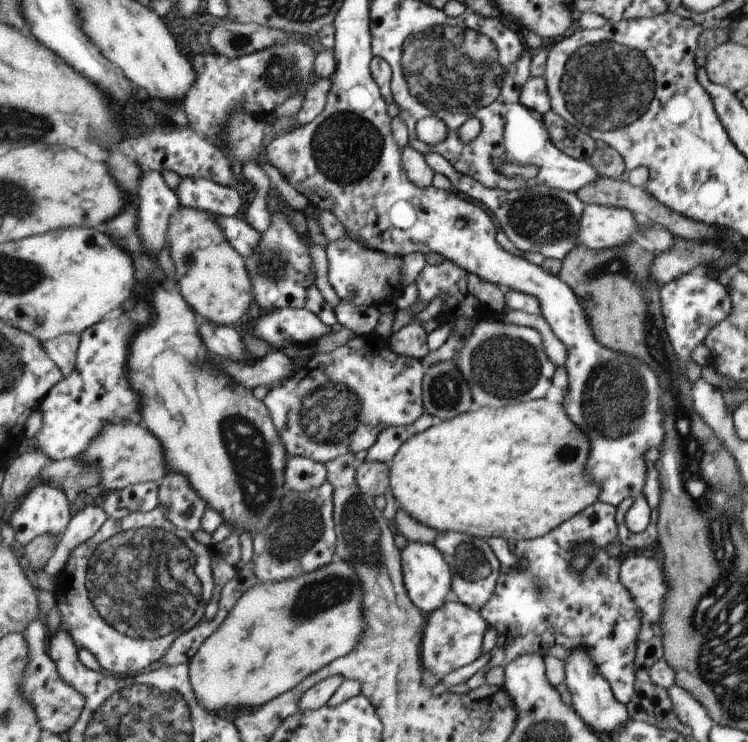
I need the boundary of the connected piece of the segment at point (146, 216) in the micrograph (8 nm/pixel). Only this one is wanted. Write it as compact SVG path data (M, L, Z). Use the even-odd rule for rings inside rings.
M145 171L138 191L141 206L139 226L149 252L161 252L167 242L171 218L180 210L181 202L175 191L165 184L163 174Z

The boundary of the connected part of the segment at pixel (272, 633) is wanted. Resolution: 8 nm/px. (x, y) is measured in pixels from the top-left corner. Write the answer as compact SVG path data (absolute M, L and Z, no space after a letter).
M339 558L328 567L317 569L300 578L257 584L237 602L228 618L204 641L197 656L190 663L193 688L199 698L199 704L213 713L227 706L259 709L271 700L293 691L310 675L357 648L365 632L365 624L361 624L359 612L361 602L363 589L360 588L356 569Z

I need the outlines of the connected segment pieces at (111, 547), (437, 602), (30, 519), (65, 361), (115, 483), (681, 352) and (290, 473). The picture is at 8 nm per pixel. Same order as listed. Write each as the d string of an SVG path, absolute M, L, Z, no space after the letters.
M160 504L153 511L133 512L130 516L123 519L110 517L93 538L73 550L69 563L58 576L59 584L57 584L57 589L54 592L58 601L57 608L62 614L61 628L71 636L74 644L79 649L88 649L99 660L103 669L119 674L137 675L137 672L143 673L147 666L151 666L151 664L155 664L155 662L163 658L179 636L192 630L205 617L206 607L210 604L215 589L211 548L199 544L191 534L190 531L176 528L176 525L167 518L167 509Z
M407 543L401 550L401 561L403 564L403 584L407 590L409 601L429 615L444 607L445 596L449 594L451 588L451 572L447 564L443 561L441 554L429 544Z
M36 483L33 490L10 518L15 540L27 547L33 540L41 536L52 535L53 537L62 538L73 518L69 508L71 508L69 500L67 500L65 492L59 486L49 483Z
M72 333L59 336L44 344L44 348L65 377L69 377L75 371L80 343L80 334Z
M127 419L109 423L92 446L77 459L94 465L100 471L101 486L107 492L121 491L130 485L148 481L160 482L167 474L161 442L147 428Z
M693 271L661 286L660 310L666 336L676 357L678 372L685 376L683 369L691 361L691 351L703 344L708 333L729 315L732 305L727 288L721 282L710 279L703 272Z
M289 457L286 469L285 487L287 491L297 493L310 492L328 481L328 469L325 463L306 457Z

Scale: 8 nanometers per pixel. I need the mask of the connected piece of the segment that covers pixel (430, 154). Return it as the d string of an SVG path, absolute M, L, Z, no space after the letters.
M424 148L420 153L433 173L440 173L449 179L452 190L461 192L489 208L489 212L493 212L499 222L501 231L505 232L517 249L561 261L577 246L580 216L584 214L585 208L590 206L577 197L577 192L557 191L557 188L549 188L547 184L518 191L487 189L470 177L457 173L443 156L433 152L431 148Z

